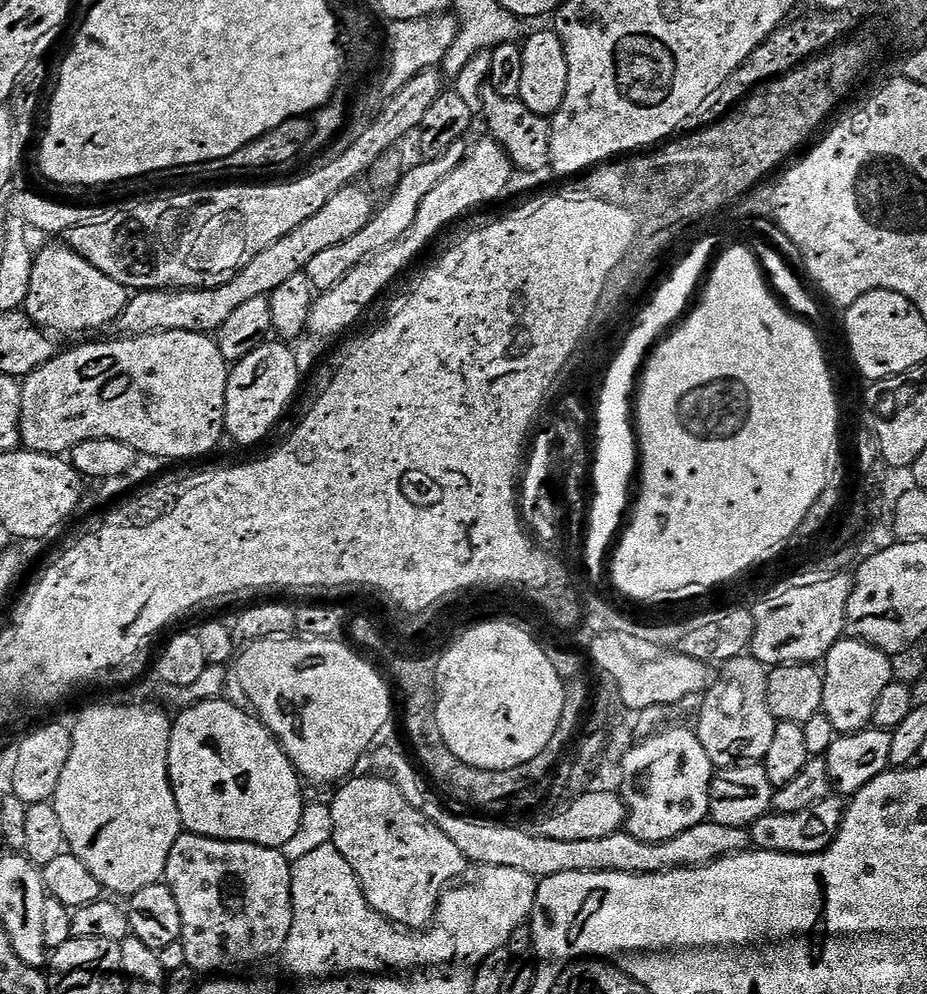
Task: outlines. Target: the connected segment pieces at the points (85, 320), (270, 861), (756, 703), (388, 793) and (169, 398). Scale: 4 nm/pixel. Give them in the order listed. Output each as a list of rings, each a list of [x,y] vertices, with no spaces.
[[[67,246],[44,248],[35,253],[30,274],[30,290],[23,306],[32,323],[52,332],[92,332],[108,323],[119,321],[130,299],[129,289],[114,278],[106,278],[102,270],[90,266]]]
[[[185,831],[174,842],[174,850],[170,850],[170,858],[166,862],[163,883],[178,901],[178,910],[182,914],[182,934],[180,939],[184,941],[186,950],[186,965],[193,968],[197,974],[204,972],[216,972],[219,968],[228,968],[231,964],[256,964],[267,956],[279,957],[286,946],[286,938],[290,934],[292,925],[292,864],[284,857],[279,848],[267,848],[257,844],[247,844],[241,840],[215,840],[209,836],[195,836],[190,831]]]
[[[738,654],[732,660],[723,661],[720,680],[713,679],[703,693],[704,705],[700,717],[694,723],[698,742],[706,750],[713,769],[728,768],[732,764],[763,761],[770,742],[774,742],[777,726],[776,715],[768,705],[769,669],[759,664],[751,654]]]
[[[357,775],[341,783],[338,788],[340,793],[330,800],[334,818],[331,843],[340,851],[342,858],[350,862],[358,882],[364,887],[364,896],[375,912],[382,913],[387,920],[409,930],[423,930],[432,923],[442,893],[466,867],[464,855],[460,853],[458,846],[454,846],[454,842],[450,842],[450,838],[446,838],[437,824],[432,824],[422,813],[414,810],[410,802],[406,802],[396,784],[379,775],[371,775]]]
[[[154,332],[151,336],[139,338],[119,338],[120,340],[104,340],[101,344],[80,344],[61,356],[53,355],[46,363],[29,372],[20,384],[21,414],[20,438],[23,447],[30,452],[51,452],[64,454],[78,442],[94,438],[110,438],[118,442],[126,442],[137,453],[148,456],[161,456],[164,460],[192,460],[195,456],[204,456],[216,452],[218,436],[222,431],[222,361],[215,339],[202,332]]]

